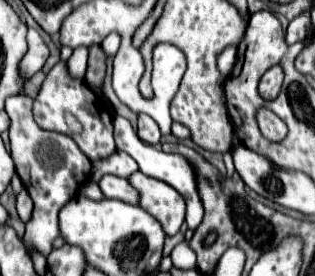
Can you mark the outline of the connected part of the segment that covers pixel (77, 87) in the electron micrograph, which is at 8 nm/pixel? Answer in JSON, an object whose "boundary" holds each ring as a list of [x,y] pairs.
{"boundary":[[[59,61],[45,77],[33,105],[35,121],[41,129],[69,135],[77,147],[91,159],[103,159],[117,151],[113,141],[113,117],[109,105],[99,99],[83,79],[73,79],[67,73],[65,61]]]}

